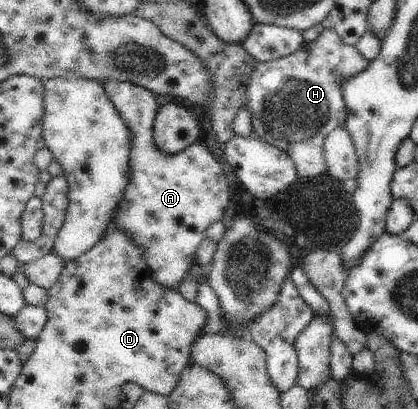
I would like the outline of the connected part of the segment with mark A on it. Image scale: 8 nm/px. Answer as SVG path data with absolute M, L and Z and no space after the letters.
M105 80L102 87L133 134L131 158L129 158L129 182L123 190L123 196L117 204L117 214L111 222L115 222L115 226L121 232L129 234L131 242L139 246L141 256L144 256L150 265L151 278L157 284L177 292L183 278L196 260L197 249L205 238L205 230L213 222L219 222L225 214L227 202L231 196L229 180L223 172L222 164L217 163L206 146L196 141L185 151L177 152L177 154L165 154L155 146L153 121L161 105L157 103L153 91L130 82L115 82L115 80Z

